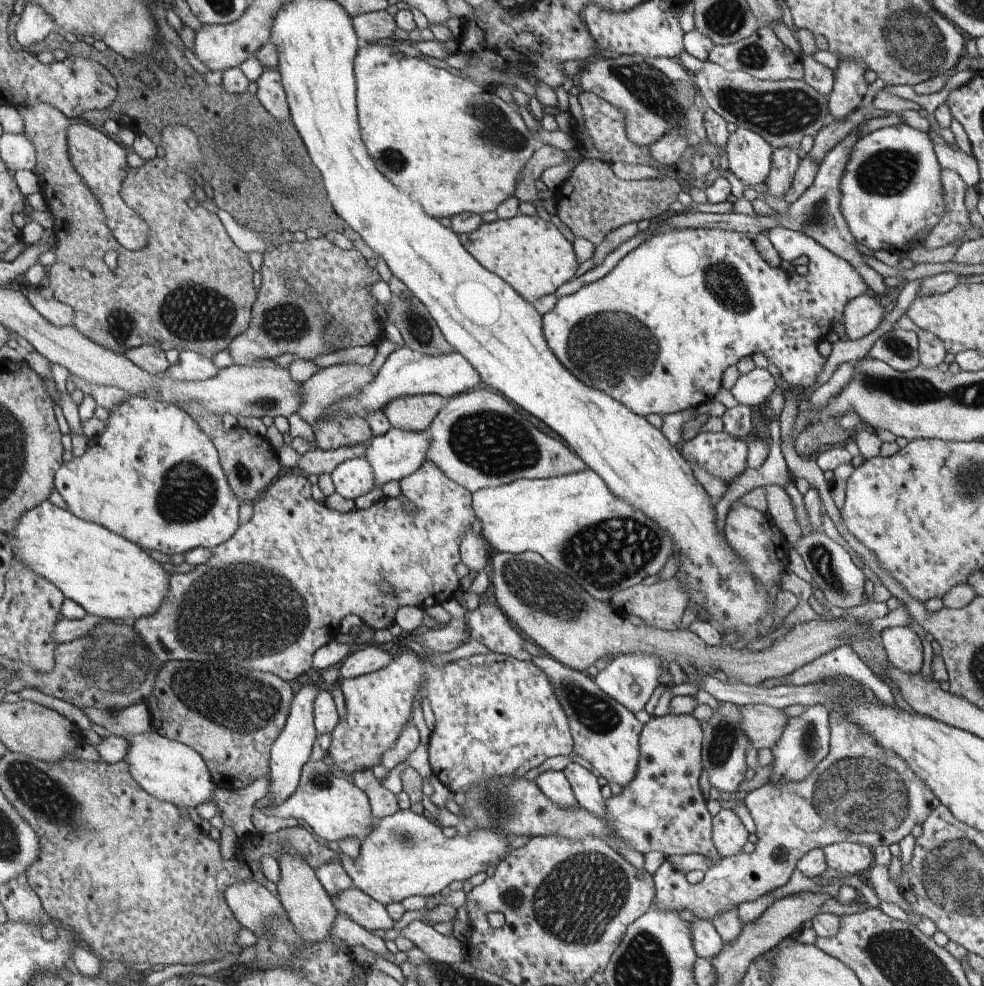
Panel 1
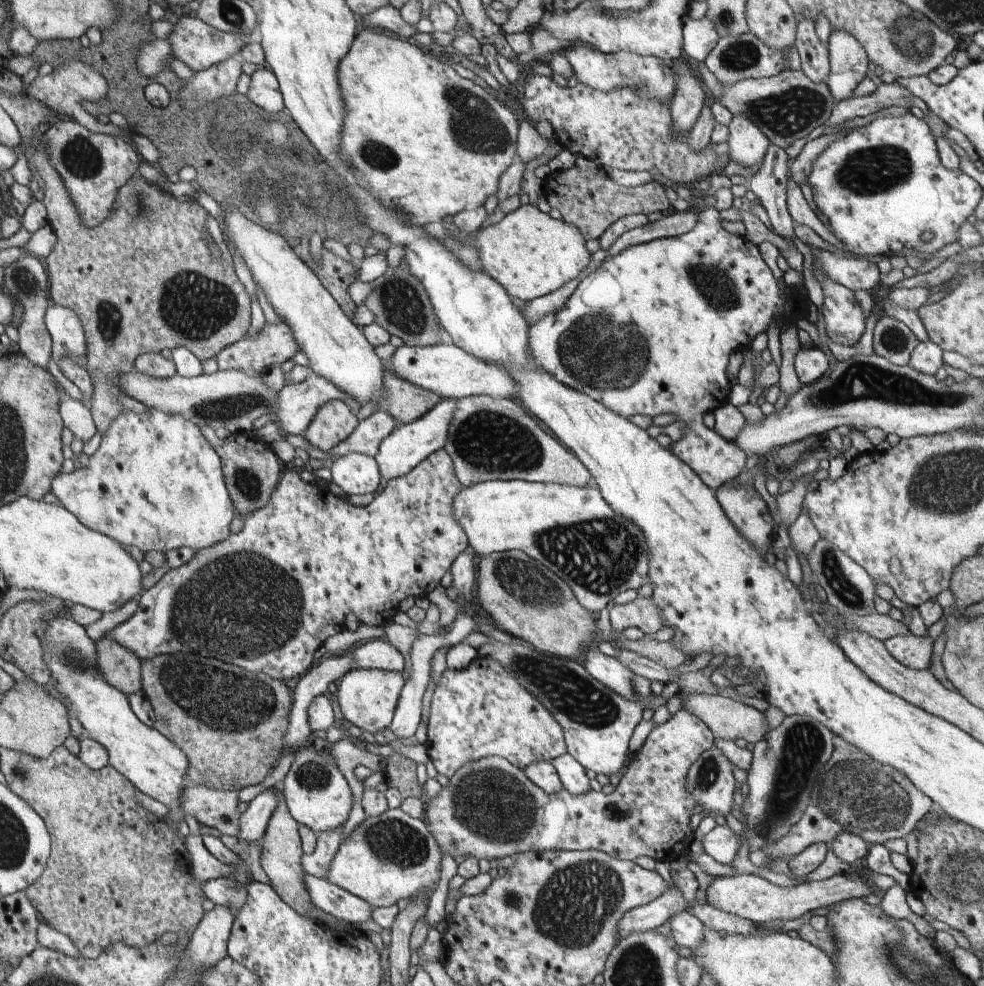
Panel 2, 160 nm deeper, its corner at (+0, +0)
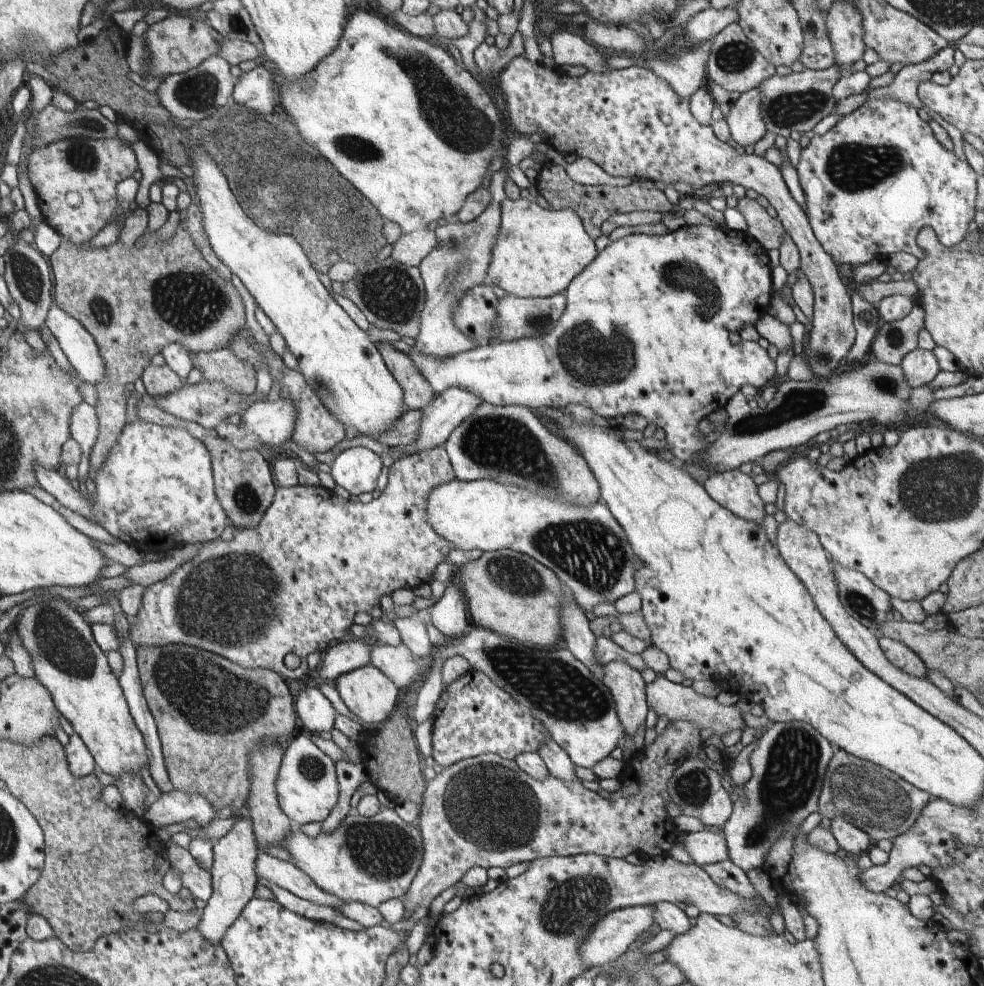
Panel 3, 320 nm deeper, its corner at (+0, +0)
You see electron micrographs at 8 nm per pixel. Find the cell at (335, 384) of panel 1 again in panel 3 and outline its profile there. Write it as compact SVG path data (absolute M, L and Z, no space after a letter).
M286 399L274 403L256 401L241 416L238 425L246 432L256 434L262 444L280 447L293 436L295 425L295 408Z

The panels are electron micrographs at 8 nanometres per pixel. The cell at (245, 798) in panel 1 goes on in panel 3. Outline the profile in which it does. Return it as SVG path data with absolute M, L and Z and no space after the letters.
M198 789L189 791L174 790L164 793L160 800L145 809L144 818L157 827L169 824L182 823L186 820L197 820L199 826L204 827L215 819L216 810L206 799L199 794Z

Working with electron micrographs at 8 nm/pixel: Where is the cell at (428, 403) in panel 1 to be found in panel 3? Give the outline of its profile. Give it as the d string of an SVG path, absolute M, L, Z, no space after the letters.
M388 341L379 342L382 358L405 391L406 409L424 409L436 397L431 382L420 372L410 355L398 351Z

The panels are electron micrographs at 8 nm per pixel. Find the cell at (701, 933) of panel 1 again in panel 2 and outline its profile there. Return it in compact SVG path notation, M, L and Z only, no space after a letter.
M687 910L670 915L670 936L679 946L694 948L703 939L704 924Z

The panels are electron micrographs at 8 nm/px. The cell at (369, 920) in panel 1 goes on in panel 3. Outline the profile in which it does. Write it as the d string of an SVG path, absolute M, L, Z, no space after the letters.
M262 850L256 857L254 870L260 880L264 878L264 880L268 880L300 898L310 900L314 904L332 906L333 908L344 904L333 894L323 891L305 871L294 866L292 862L276 858Z

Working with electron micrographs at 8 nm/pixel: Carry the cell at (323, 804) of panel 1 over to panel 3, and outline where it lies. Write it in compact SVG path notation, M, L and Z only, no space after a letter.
M308 734L296 736L290 745L284 748L284 760L281 762L276 787L281 809L289 815L294 826L304 826L313 822L322 823L335 808L340 796L336 762L320 750L310 740Z

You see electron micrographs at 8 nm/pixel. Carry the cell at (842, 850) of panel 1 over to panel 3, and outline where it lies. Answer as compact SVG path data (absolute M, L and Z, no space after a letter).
M836 815L831 820L831 831L834 838L848 855L866 853L873 842L867 832L857 829L850 821Z

